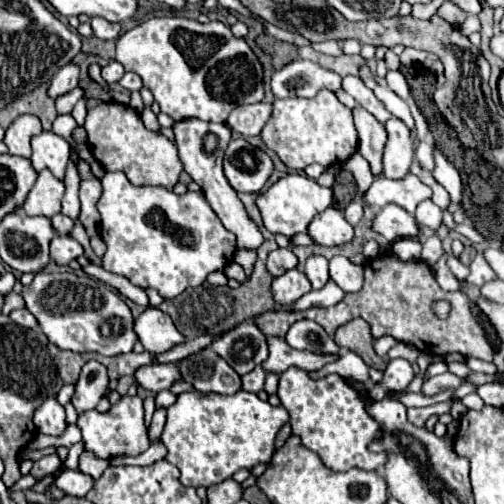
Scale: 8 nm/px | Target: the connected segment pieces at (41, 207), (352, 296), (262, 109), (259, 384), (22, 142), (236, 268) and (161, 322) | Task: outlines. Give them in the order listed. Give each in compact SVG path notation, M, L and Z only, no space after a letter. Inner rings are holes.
M42 169L38 173L34 187L26 195L22 207L28 215L44 215L50 219L52 215L60 213L62 195L64 195L64 183L56 179L48 169Z
M384 255L378 259L366 261L364 287L356 293L348 293L340 303L336 303L332 307L310 307L310 309L298 311L298 313L286 313L286 311L274 309L274 311L260 315L256 319L256 323L262 327L262 331L266 335L284 337L290 323L300 321L300 319L310 319L310 321L316 321L318 325L322 325L326 329L326 333L330 337L334 337L334 331L338 327L346 325L348 321L352 321L356 317L362 317L366 323L370 323L374 339L388 333L388 335L396 337L398 341L410 343L416 349L420 349L422 353L428 353L432 357L444 357L448 353L462 353L464 357L492 361L492 355L494 355L482 327L470 313L470 299L464 291L444 293L440 289L440 285L436 283L432 269L426 263L422 263L422 261L402 263L402 261L394 259L392 255ZM434 299L448 299L452 303L452 313L448 319L442 321L432 313L430 305Z
M264 101L252 103L252 105L242 105L242 107L236 107L228 115L226 123L242 135L260 135L270 113L272 113L272 105L264 103Z
M258 365L254 371L250 371L250 373L246 375L246 379L242 379L242 389L244 389L244 391L258 393L258 391L264 387L264 377L266 377L266 371Z
M20 115L6 129L4 143L8 145L12 155L30 157L30 153L32 153L30 151L30 139L38 131L42 131L42 125L40 125L40 119L36 115Z
M230 261L226 267L224 267L224 275L228 279L236 279L236 281L246 281L246 273L244 273L244 267L238 265L236 261Z
M148 307L134 319L134 333L150 353L164 353L184 341L172 319L156 307Z

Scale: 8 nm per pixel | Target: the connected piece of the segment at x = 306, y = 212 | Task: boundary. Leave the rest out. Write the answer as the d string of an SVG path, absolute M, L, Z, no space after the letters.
M288 173L280 177L270 189L260 193L256 197L256 205L260 209L264 227L270 233L282 233L286 237L292 237L296 233L304 233L310 219L332 205L332 189L320 187L314 179L308 179L306 175Z

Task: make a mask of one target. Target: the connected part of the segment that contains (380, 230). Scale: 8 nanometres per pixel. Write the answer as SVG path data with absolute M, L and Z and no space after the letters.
M384 205L376 211L372 219L372 231L382 235L386 241L396 241L404 237L416 237L418 227L414 215L398 205Z

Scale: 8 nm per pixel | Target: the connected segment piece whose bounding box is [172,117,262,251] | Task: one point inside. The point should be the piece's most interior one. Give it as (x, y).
(205, 167)

